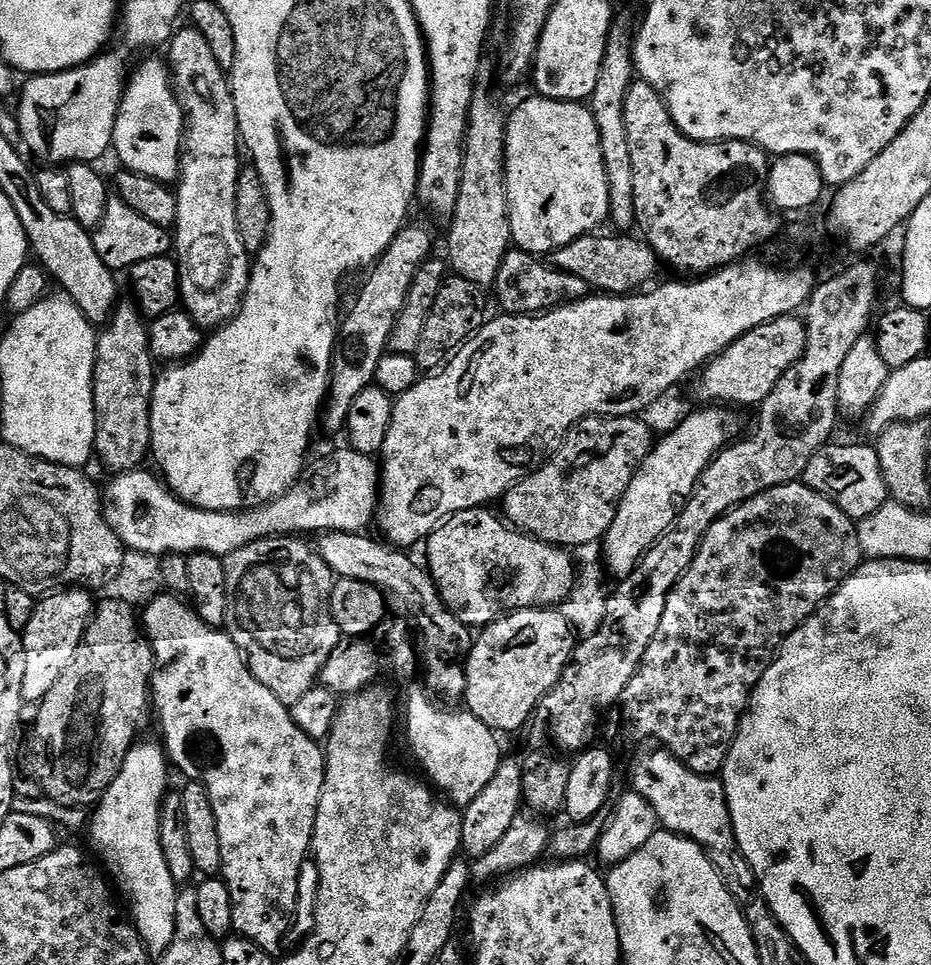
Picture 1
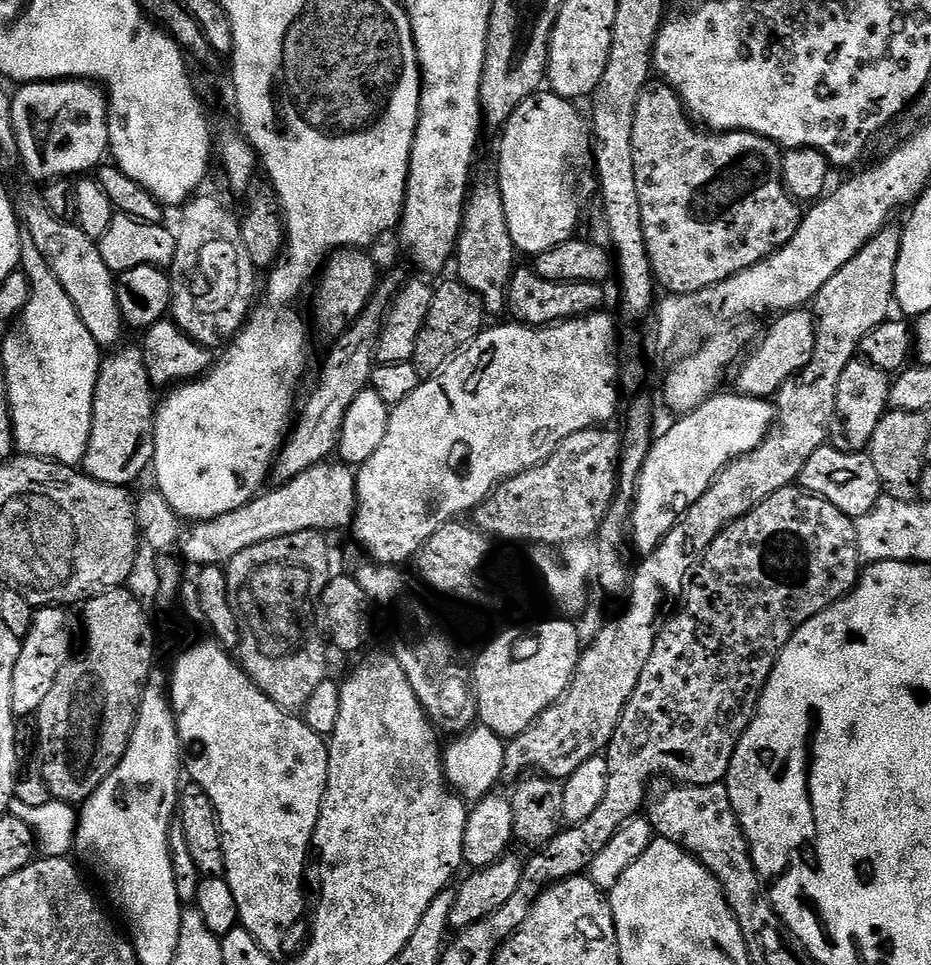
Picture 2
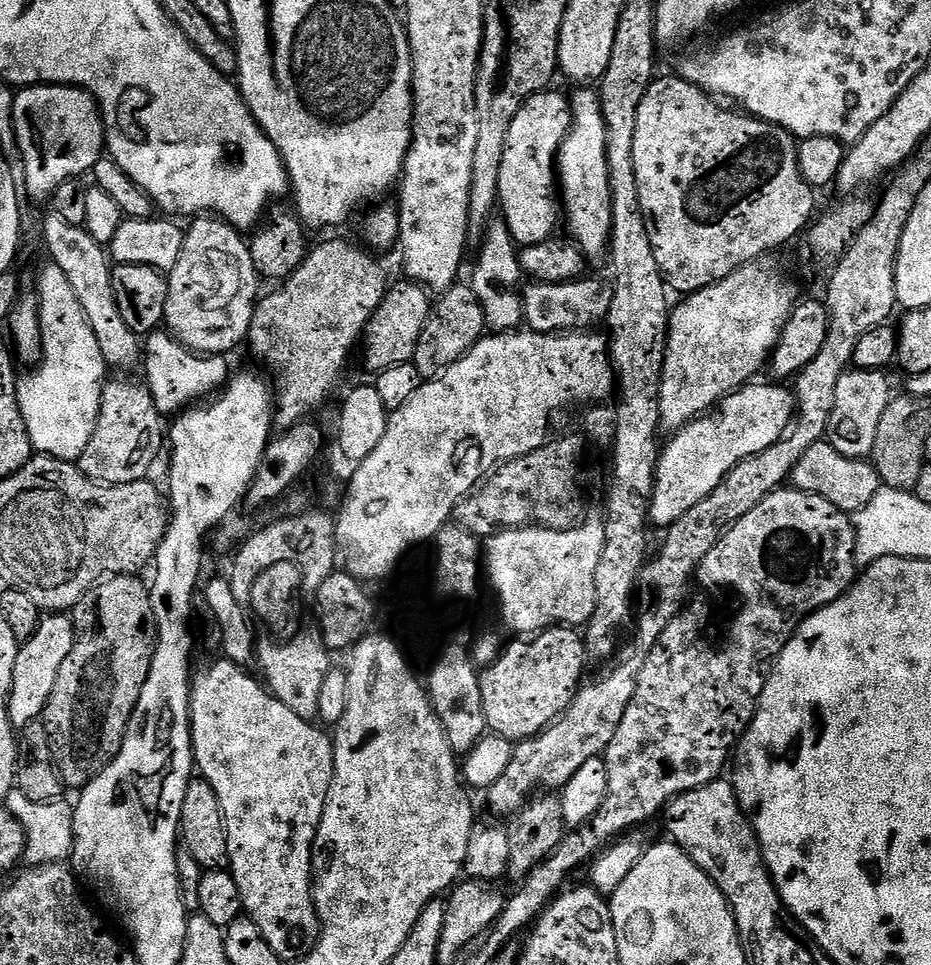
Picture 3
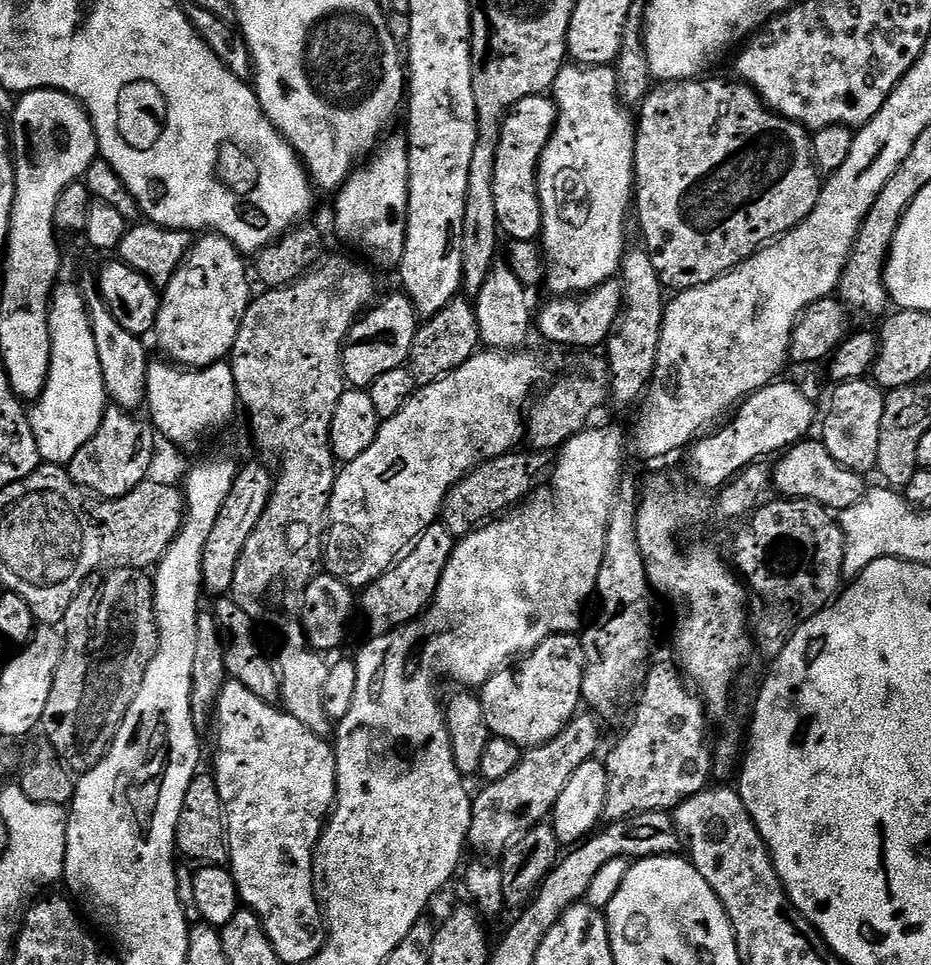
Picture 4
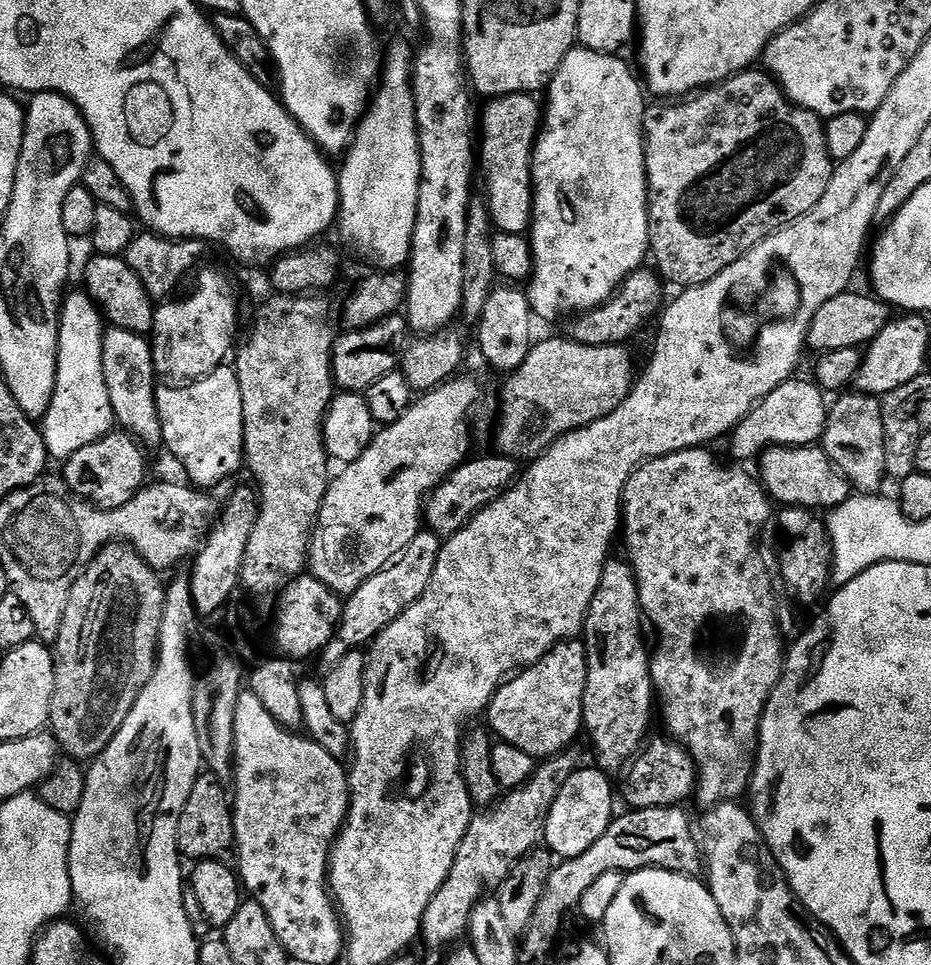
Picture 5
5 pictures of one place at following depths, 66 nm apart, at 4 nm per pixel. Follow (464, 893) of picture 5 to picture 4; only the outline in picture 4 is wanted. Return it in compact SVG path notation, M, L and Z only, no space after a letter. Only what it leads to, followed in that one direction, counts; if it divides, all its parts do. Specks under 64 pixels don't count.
M577 714L568 725L550 742L546 742L537 748L529 748L521 755L520 761L506 774L506 778L485 783L480 793L472 796L472 821L468 831L467 847L476 851L476 854L500 854L509 844L515 841L522 832L529 832L533 824L543 824L549 819L558 802L562 790L566 790L566 782L574 775L574 770L582 766L582 762L593 759L597 755L596 747L600 744L601 721L595 715Z

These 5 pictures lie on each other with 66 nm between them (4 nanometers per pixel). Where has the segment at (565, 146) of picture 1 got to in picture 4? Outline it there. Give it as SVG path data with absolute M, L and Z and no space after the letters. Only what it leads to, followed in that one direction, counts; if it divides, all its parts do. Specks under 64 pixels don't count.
M551 95L522 98L504 117L500 131L498 154L494 162L494 210L498 210L496 221L500 223L501 233L509 241L536 240L540 235L540 199L536 193L536 171L542 158L542 150L548 145L553 130L556 128L556 102Z

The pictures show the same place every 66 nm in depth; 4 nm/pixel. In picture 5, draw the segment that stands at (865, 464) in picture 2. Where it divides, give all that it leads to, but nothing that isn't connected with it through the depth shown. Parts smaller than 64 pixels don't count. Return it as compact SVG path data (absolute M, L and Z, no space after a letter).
M770 446L759 457L759 479L764 491L777 505L809 510L831 510L846 502L850 495L850 485L845 476L836 471L823 447L778 448Z

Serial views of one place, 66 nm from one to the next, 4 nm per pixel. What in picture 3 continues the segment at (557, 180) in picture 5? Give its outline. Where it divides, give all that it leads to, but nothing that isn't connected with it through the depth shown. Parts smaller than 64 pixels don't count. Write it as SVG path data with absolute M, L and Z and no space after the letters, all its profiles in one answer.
M580 86L575 89L576 93L571 93L570 103L572 106L572 128L568 131L568 137L564 140L564 145L560 148L560 155L558 157L558 188L564 191L564 200L562 196L562 212L568 215L568 228L571 239L579 244L584 252L585 257L592 258L592 256L605 255L608 248L608 237L612 235L612 195L610 194L610 178L608 177L608 163L606 162L606 126L604 125L604 115L600 109L600 97L597 89L592 86Z

